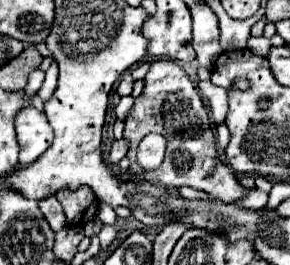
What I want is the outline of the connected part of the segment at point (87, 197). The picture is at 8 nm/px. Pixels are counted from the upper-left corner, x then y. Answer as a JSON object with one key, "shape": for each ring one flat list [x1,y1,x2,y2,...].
{"shape":[[83,185,75,191,65,191,65,193,61,191,61,195,57,199,63,205,69,225,81,225,95,217,97,197,93,195,93,191,87,185]]}

